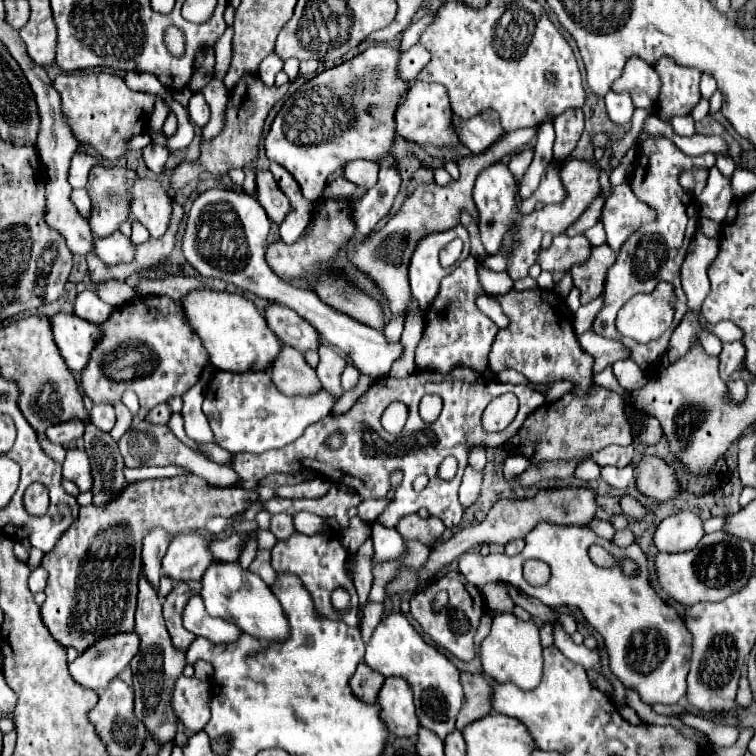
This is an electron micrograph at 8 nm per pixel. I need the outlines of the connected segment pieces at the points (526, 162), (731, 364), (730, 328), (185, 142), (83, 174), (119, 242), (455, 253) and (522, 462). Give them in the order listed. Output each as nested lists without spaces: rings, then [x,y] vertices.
[[[526,147],[526,149],[522,149],[522,151],[518,151],[518,153],[514,153],[514,155],[510,157],[508,167],[510,167],[510,171],[514,173],[514,177],[516,177],[518,181],[522,179],[522,175],[526,173],[526,169],[530,167],[532,157],[534,157],[534,149],[532,149],[532,147]]]
[[[742,343],[722,345],[722,353],[718,357],[720,357],[720,377],[724,377],[724,381],[728,381],[730,373],[738,369],[738,365],[744,359],[744,353],[746,353],[746,349]]]
[[[731,321],[708,324],[706,329],[714,333],[722,343],[742,341],[744,336],[743,331]]]
[[[166,97],[164,101],[178,119],[176,133],[166,139],[166,147],[168,147],[170,151],[184,149],[184,147],[190,145],[190,141],[192,141],[195,136],[194,126],[190,123],[188,109],[177,102],[173,97]]]
[[[74,153],[72,163],[70,163],[70,175],[68,175],[68,181],[70,181],[72,189],[86,187],[88,173],[98,163],[102,163],[102,161],[96,155],[92,155],[92,153]]]
[[[120,231],[112,233],[110,237],[94,237],[94,255],[104,261],[106,265],[116,265],[122,261],[132,261],[134,243],[124,237]]]
[[[454,239],[452,243],[448,243],[442,251],[440,251],[440,263],[442,267],[452,267],[452,261],[456,261],[462,253],[462,241]]]
[[[510,455],[506,461],[504,461],[504,477],[506,481],[512,481],[516,475],[520,475],[526,467],[530,465],[530,459],[528,457],[522,457],[522,455]]]

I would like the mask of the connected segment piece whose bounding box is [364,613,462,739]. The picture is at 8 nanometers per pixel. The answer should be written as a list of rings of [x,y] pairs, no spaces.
[[[390,613],[378,623],[368,645],[364,661],[370,669],[382,673],[384,677],[398,675],[406,679],[414,693],[416,717],[422,727],[434,731],[438,737],[446,737],[454,729],[456,713],[462,705],[462,689],[458,679],[458,669],[442,655],[438,649],[428,645],[412,627],[412,623],[402,613]]]

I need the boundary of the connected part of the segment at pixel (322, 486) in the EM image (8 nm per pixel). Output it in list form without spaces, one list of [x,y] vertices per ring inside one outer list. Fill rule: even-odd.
[[[316,477],[312,483],[300,485],[282,485],[276,489],[278,497],[322,497],[330,489],[330,483],[324,477]]]

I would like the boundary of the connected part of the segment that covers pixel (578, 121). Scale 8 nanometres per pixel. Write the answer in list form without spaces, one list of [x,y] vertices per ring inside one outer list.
[[[570,107],[558,117],[554,117],[556,141],[554,141],[554,161],[564,161],[576,147],[582,129],[584,129],[584,115],[580,109]]]

